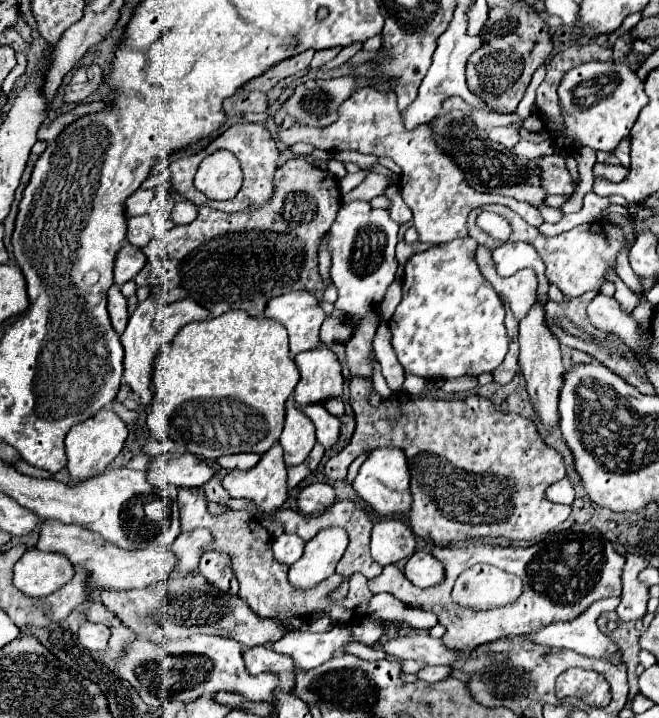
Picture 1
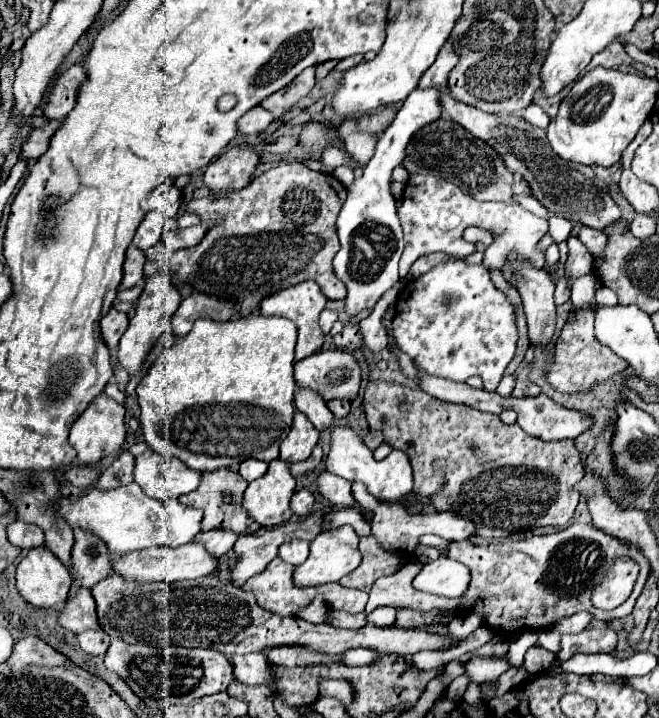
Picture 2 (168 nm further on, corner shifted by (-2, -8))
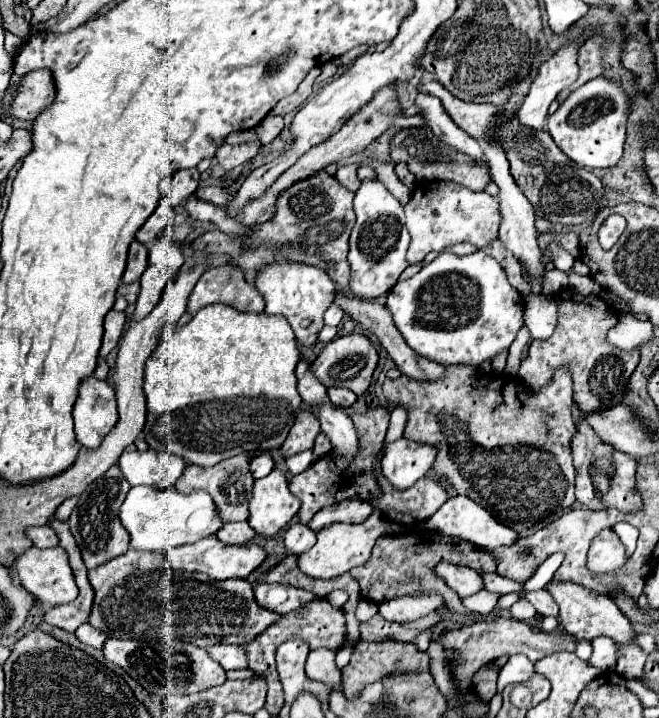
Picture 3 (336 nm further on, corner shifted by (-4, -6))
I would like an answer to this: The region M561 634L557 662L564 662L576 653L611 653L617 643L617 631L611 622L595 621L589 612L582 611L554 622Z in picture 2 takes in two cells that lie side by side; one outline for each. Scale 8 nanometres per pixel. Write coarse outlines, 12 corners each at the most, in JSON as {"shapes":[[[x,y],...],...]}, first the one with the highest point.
{"shapes":[[[581,610],[554,622],[561,636],[576,635],[590,625],[593,616]],[[592,620],[583,632],[561,636],[557,662],[576,653],[611,653],[617,631]]]}

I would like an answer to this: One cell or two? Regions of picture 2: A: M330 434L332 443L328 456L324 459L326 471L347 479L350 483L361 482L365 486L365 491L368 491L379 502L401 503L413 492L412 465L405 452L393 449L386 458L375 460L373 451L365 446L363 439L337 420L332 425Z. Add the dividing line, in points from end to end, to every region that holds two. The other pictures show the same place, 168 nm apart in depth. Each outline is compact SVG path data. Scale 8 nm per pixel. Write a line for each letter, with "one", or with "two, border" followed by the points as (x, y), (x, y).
A: one

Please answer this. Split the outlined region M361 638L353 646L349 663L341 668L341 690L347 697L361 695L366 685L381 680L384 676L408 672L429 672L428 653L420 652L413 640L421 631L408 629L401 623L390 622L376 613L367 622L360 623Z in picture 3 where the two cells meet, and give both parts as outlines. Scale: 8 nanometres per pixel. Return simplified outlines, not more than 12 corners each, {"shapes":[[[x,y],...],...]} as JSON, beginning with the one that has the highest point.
{"shapes":[[[376,613],[360,623],[366,641],[413,643],[421,631]],[[386,639],[353,646],[341,690],[361,695],[384,676],[429,672],[428,653]]]}

